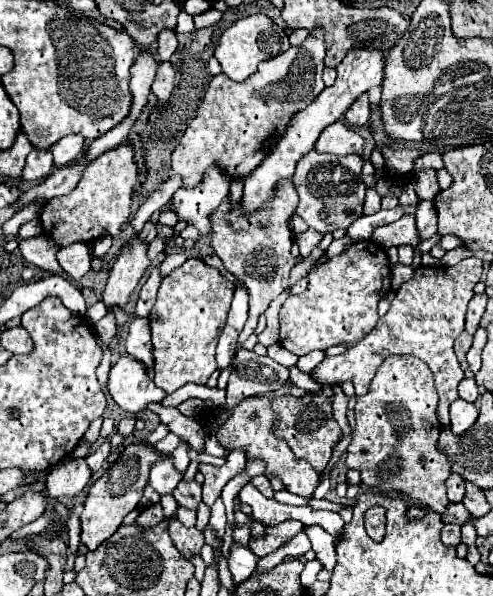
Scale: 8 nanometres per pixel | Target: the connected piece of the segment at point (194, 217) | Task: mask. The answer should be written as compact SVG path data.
M208 169L206 177L194 187L194 189L178 189L172 197L172 209L178 213L178 219L186 219L190 225L198 227L200 236L206 236L211 232L212 225L208 215L212 209L216 209L222 203L222 199L230 191L230 179L222 173L222 169Z

